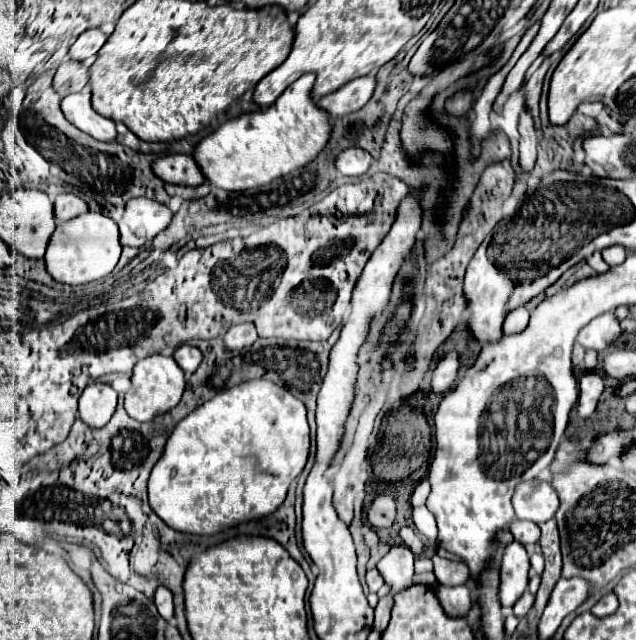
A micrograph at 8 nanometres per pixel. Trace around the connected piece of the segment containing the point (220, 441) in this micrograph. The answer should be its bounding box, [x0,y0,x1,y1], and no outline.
[148,379,310,535]

